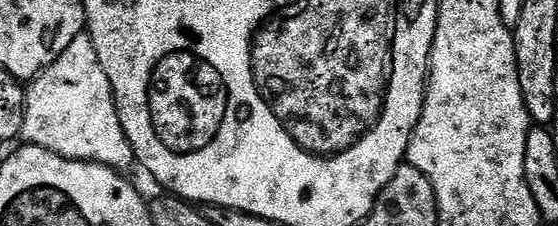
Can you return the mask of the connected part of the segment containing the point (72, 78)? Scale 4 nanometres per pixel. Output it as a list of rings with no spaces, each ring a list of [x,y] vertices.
[[[88,34],[74,37],[62,57],[27,84],[24,96],[26,117],[22,121],[22,139],[25,144],[50,149],[58,157],[101,163],[121,173],[136,163],[136,155],[118,117],[110,77],[106,77],[106,69],[102,69],[102,61],[98,61],[94,41]]]

